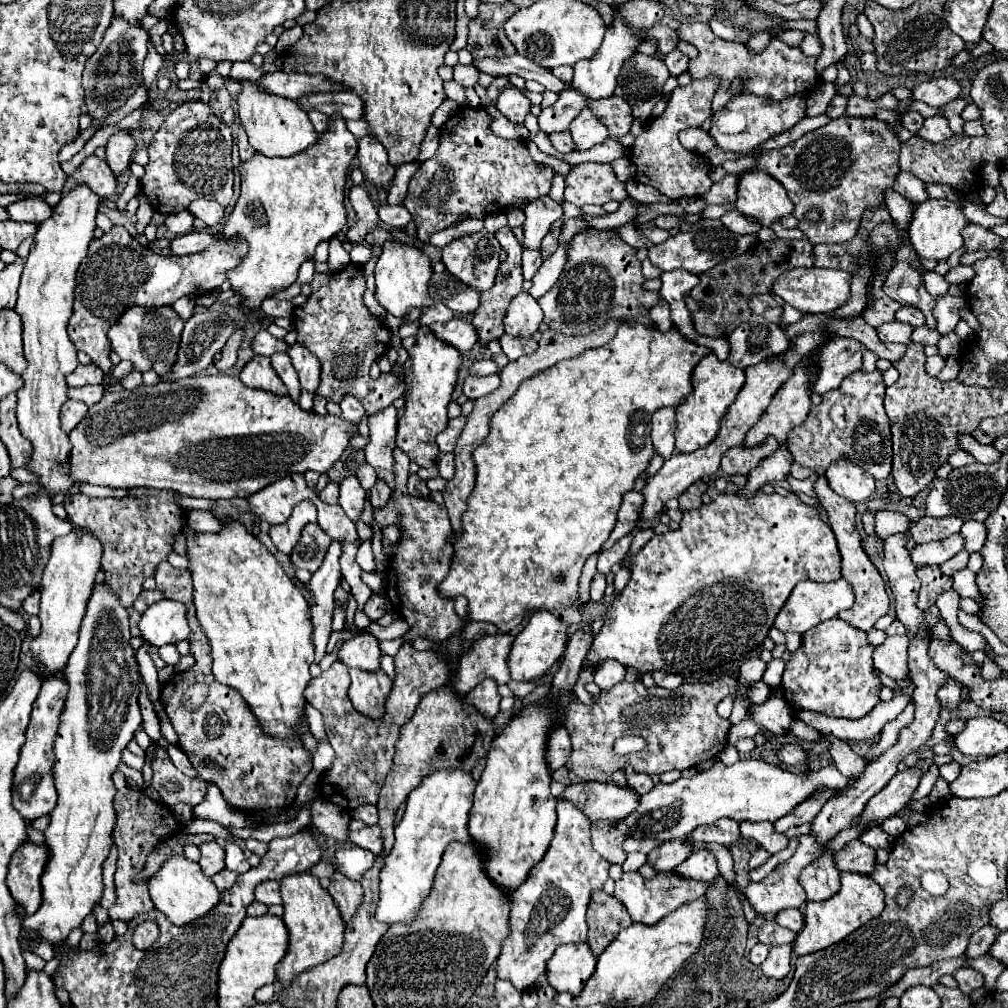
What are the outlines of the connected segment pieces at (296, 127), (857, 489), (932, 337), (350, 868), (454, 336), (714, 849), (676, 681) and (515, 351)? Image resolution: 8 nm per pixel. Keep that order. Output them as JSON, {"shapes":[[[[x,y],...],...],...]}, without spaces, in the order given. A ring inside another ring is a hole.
{"shapes":[[[[241,81],[241,91],[237,95],[237,115],[245,125],[251,147],[265,157],[291,157],[293,153],[301,153],[309,145],[317,143],[319,137],[307,117],[307,111],[301,109],[297,101],[269,95],[267,91],[261,91],[255,81]]],[[[839,459],[825,475],[831,489],[853,503],[869,499],[875,489],[875,479],[857,463],[849,463],[849,459]]],[[[921,325],[921,327],[915,327],[915,329],[913,329],[911,341],[919,343],[919,345],[937,345],[939,337],[941,337],[941,335],[939,335],[935,329],[929,329],[927,325]]],[[[343,843],[335,851],[335,869],[353,881],[361,881],[363,873],[373,865],[373,861],[375,861],[373,853],[353,843]]],[[[451,319],[449,323],[433,323],[431,331],[445,343],[459,349],[461,353],[469,351],[479,339],[477,329],[465,319]]],[[[705,843],[705,847],[717,857],[719,861],[719,871],[725,877],[725,881],[729,881],[731,885],[735,885],[735,875],[733,875],[733,859],[731,853],[727,851],[727,847],[721,847],[717,843]]],[[[653,671],[651,675],[655,679],[655,685],[665,687],[665,689],[677,689],[683,683],[681,675],[671,675],[671,673],[663,673],[663,671]]],[[[503,335],[503,337],[499,339],[499,343],[501,343],[503,353],[505,353],[511,361],[519,359],[521,355],[529,355],[529,353],[533,353],[533,351],[537,349],[537,341],[535,341],[533,337],[529,337],[529,339],[519,339],[519,337],[511,337],[511,335]]]]}

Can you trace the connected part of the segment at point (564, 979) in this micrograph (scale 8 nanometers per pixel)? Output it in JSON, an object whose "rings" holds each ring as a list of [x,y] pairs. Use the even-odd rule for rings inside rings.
{"rings":[[[587,943],[561,945],[547,963],[547,983],[559,993],[567,991],[577,995],[577,991],[581,991],[581,987],[593,975],[595,961],[597,959]]]}

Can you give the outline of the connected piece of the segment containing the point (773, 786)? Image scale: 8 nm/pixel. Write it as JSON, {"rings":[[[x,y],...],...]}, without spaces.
{"rings":[[[741,759],[731,767],[717,761],[711,769],[695,773],[689,779],[681,777],[675,783],[657,783],[649,793],[639,797],[637,811],[629,813],[623,821],[635,839],[665,841],[671,837],[685,837],[695,827],[711,825],[721,817],[735,821],[777,821],[791,813],[793,807],[805,801],[813,791],[821,787],[839,791],[847,781],[849,779],[845,779],[833,765],[809,771],[805,777],[805,773],[795,775],[759,759]]]}

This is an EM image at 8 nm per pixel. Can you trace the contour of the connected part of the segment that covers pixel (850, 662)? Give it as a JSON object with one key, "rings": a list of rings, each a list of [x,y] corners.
{"rings":[[[833,617],[801,637],[801,647],[787,661],[783,673],[785,699],[797,709],[817,711],[829,717],[861,719],[879,703],[881,681],[873,667],[873,647],[867,643],[867,633]]]}

